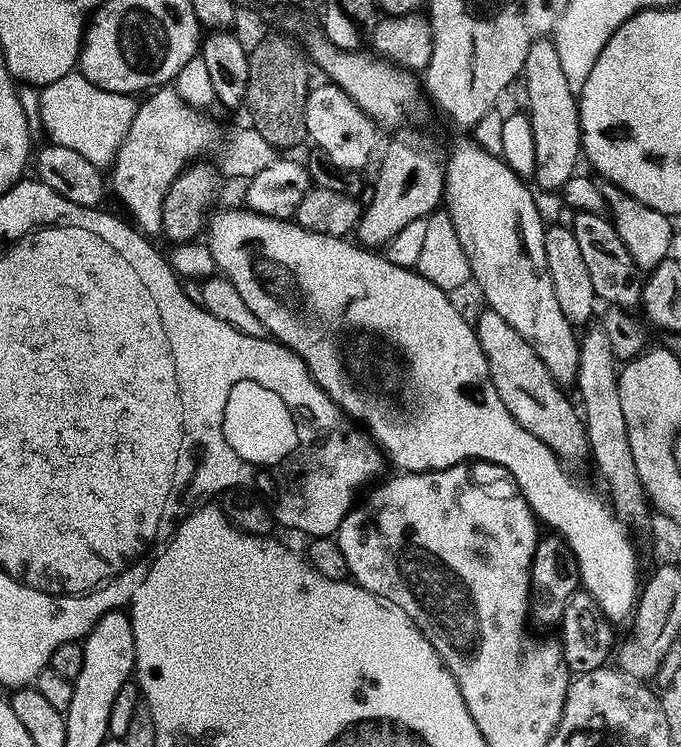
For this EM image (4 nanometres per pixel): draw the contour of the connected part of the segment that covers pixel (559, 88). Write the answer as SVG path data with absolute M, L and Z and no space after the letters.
M541 38L531 43L524 59L522 84L523 80L528 102L526 114L531 122L531 137L534 138L535 170L532 176L540 187L557 191L575 175L582 145L578 98L567 85L552 39Z

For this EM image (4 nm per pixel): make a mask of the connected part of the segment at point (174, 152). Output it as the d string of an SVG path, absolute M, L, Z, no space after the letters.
M161 86L148 98L137 107L133 124L110 165L110 188L124 203L135 227L145 236L156 238L163 230L162 208L167 191L180 173L199 157L196 155L211 146L216 128L203 116L203 111L183 100L175 87Z

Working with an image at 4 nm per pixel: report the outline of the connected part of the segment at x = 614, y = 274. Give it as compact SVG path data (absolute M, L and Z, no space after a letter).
M575 212L571 218L570 227L577 239L586 270L589 271L597 299L614 308L639 309L640 295L644 292L642 270L634 258L630 258L630 250L626 250L626 244L622 238L618 238L611 219L596 212Z

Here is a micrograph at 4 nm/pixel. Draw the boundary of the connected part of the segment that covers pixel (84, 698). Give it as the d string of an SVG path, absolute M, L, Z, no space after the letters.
M124 610L102 614L102 618L98 618L96 625L84 637L82 645L82 668L76 680L71 681L73 697L64 717L66 730L108 730L110 706L114 706L118 690L129 683L130 677L136 671L131 615Z

